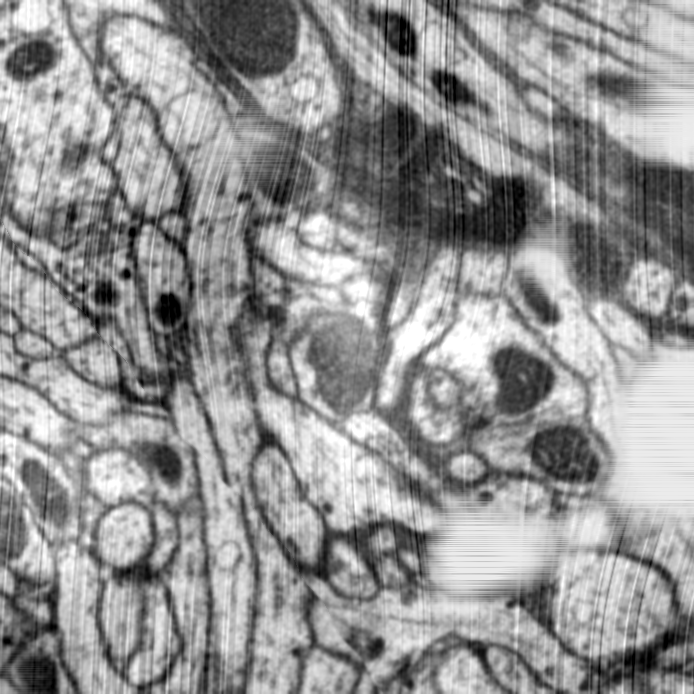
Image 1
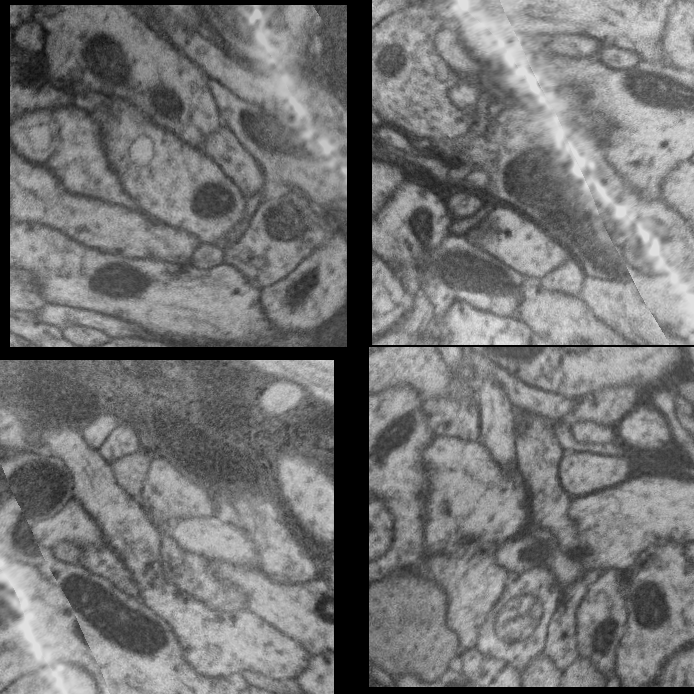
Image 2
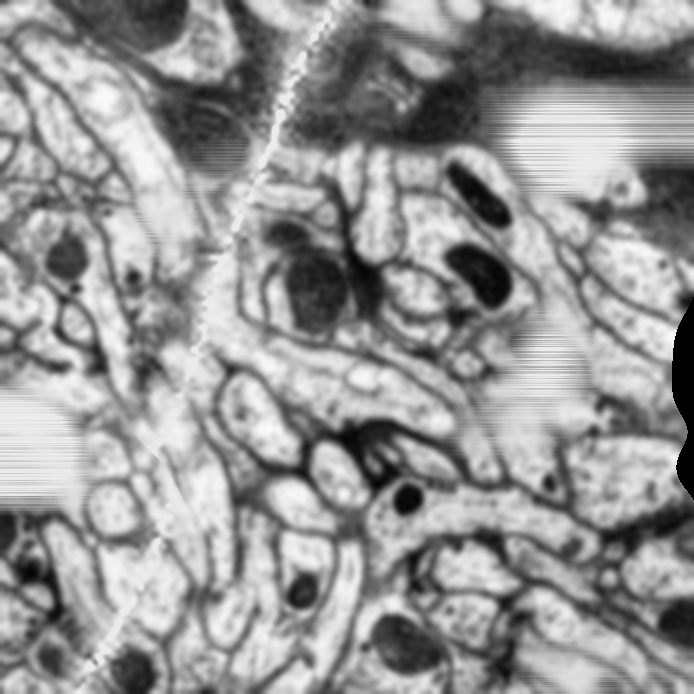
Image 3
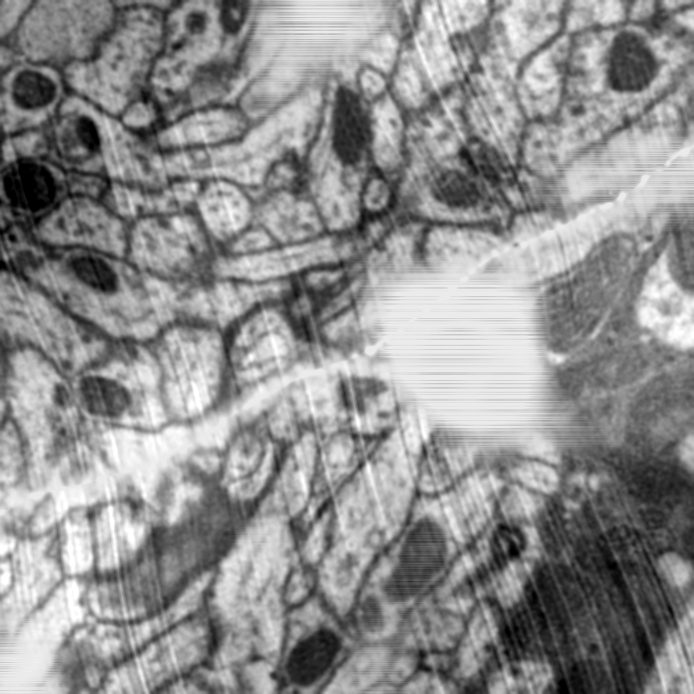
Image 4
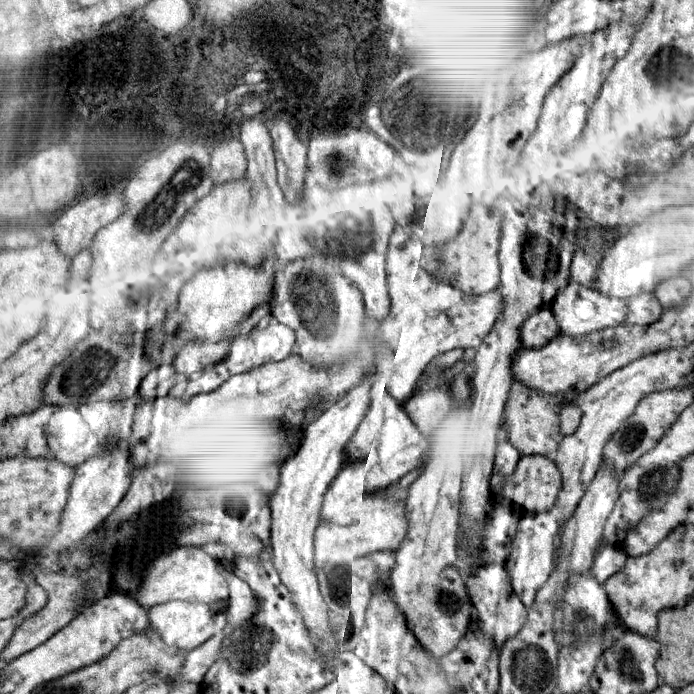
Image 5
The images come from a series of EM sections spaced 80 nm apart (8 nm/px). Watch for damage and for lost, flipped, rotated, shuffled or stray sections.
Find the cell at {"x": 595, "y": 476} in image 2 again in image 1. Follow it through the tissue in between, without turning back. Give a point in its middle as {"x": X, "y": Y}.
{"x": 122, "y": 536}

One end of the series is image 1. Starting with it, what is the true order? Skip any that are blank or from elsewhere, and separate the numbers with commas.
1, 3, 5, 4, 2

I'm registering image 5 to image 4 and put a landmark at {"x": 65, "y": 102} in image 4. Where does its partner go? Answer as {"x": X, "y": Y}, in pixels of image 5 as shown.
{"x": 615, "y": 633}

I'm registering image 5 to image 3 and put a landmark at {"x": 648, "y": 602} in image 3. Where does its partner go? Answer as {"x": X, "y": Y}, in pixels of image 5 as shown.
{"x": 2, "y": 623}

